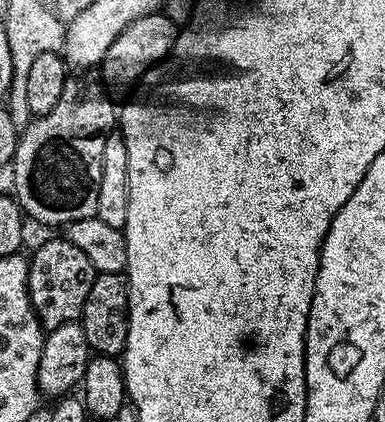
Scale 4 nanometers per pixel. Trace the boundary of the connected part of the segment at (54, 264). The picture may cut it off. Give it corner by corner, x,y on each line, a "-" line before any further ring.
63,236
37,247
36,254
28,261
28,294
36,318
45,330
51,331
71,321
79,321
96,275
96,268
90,259
86,259
86,254

